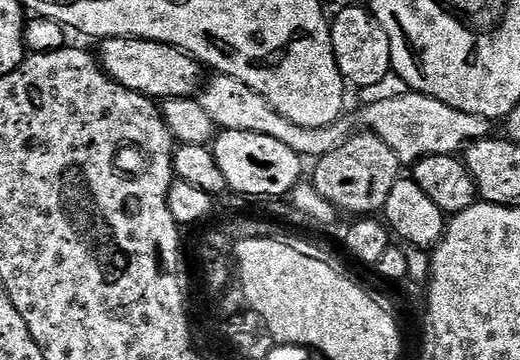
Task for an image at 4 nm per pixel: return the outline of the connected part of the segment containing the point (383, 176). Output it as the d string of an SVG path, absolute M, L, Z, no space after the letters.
M368 130L362 136L350 135L339 150L320 157L316 161L311 183L319 195L336 208L338 213L350 212L353 218L369 218L384 209L387 197L391 195L391 186L399 179L402 164L397 155L387 146L387 142Z

